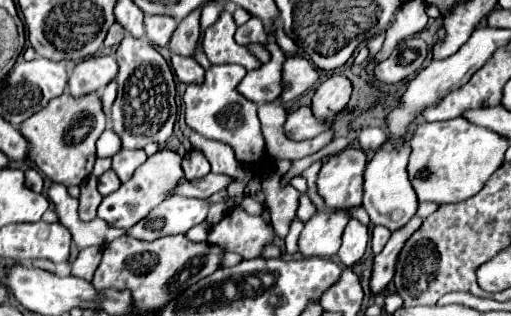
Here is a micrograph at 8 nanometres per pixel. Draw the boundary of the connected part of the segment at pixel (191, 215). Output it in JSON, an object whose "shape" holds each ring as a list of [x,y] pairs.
{"shape":[[[222,190],[206,200],[188,198],[188,196],[172,196],[168,202],[162,202],[148,214],[148,218],[140,220],[134,228],[130,228],[130,236],[152,242],[170,234],[184,234],[192,226],[206,220],[208,208],[216,202],[226,202],[228,194]]]}

